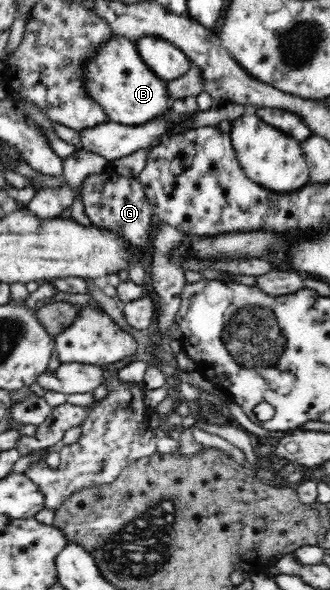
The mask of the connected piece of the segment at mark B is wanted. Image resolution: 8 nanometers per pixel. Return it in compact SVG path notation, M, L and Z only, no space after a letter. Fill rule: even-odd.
M113 36L102 43L93 58L84 63L84 82L87 93L108 114L110 122L125 126L148 123L170 111L171 96L167 91L167 81L156 76L138 54L133 40Z

